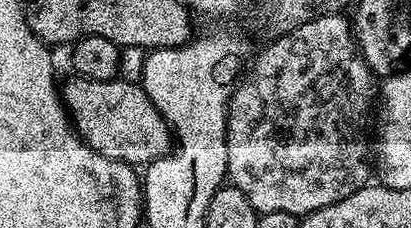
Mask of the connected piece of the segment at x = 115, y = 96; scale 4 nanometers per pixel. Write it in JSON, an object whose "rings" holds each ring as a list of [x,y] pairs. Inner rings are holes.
{"rings":[[[72,78],[68,85],[63,85],[62,99],[76,133],[98,154],[111,160],[121,160],[124,164],[147,166],[152,161],[168,155],[174,147],[174,133],[162,118],[160,111],[150,102],[139,83],[117,78],[114,80],[85,80]]]}

